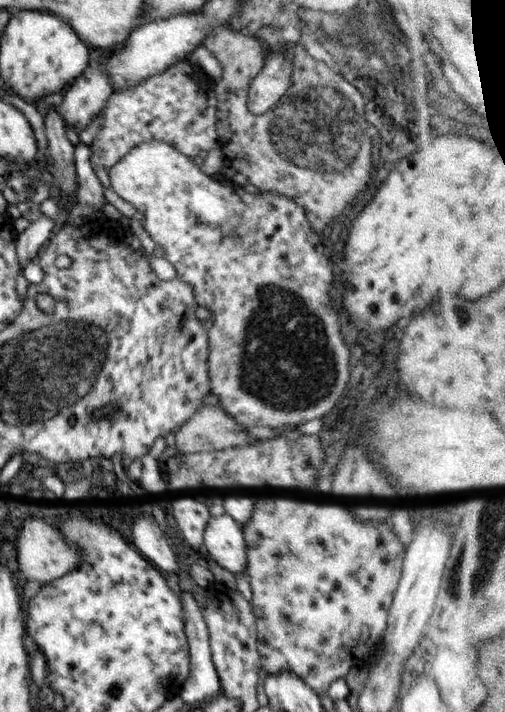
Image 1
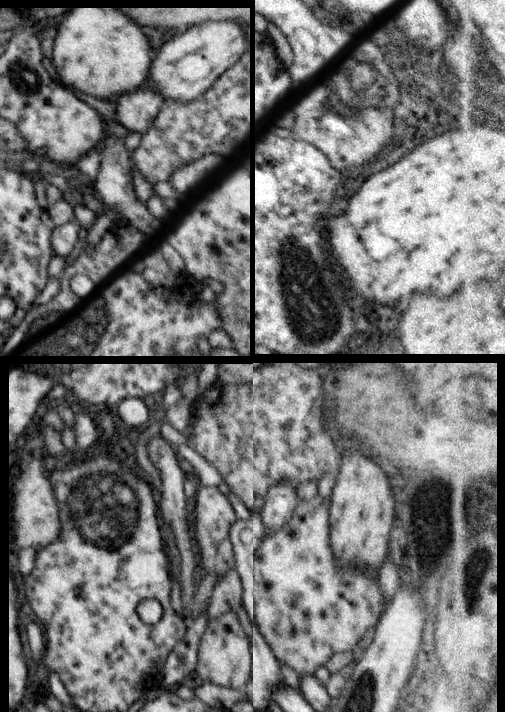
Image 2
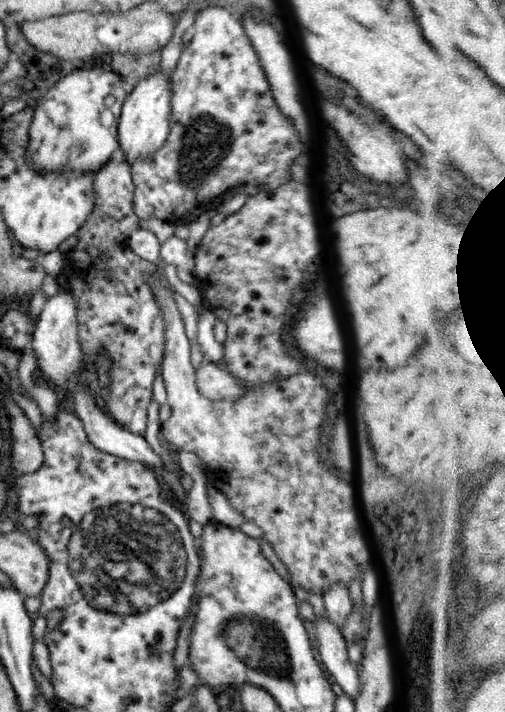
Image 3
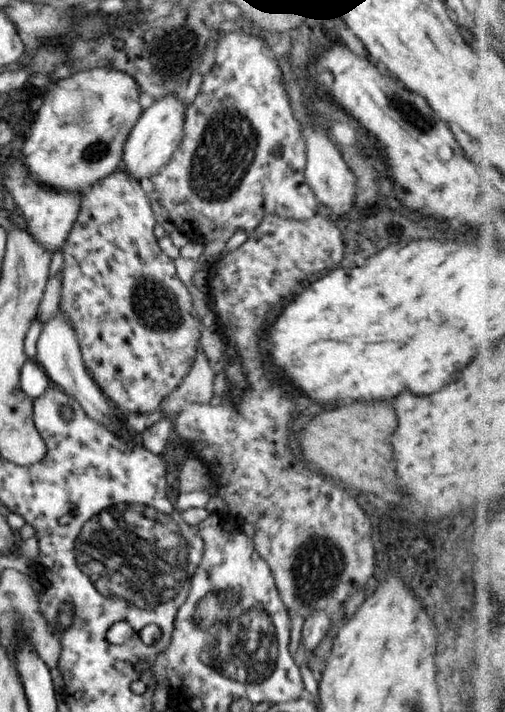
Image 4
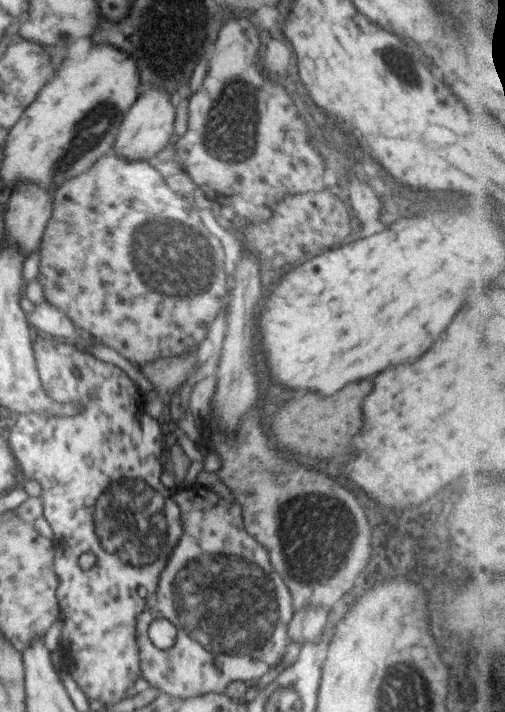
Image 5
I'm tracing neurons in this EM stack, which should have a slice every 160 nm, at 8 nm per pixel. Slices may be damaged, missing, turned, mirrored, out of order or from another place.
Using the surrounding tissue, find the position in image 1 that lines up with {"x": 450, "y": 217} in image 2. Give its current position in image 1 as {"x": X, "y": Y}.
{"x": 421, "y": 253}

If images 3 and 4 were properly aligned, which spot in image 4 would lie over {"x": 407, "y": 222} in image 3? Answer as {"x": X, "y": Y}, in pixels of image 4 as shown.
{"x": 468, "y": 238}

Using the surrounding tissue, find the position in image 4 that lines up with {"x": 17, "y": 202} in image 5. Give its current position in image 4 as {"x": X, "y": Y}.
{"x": 31, "y": 239}

